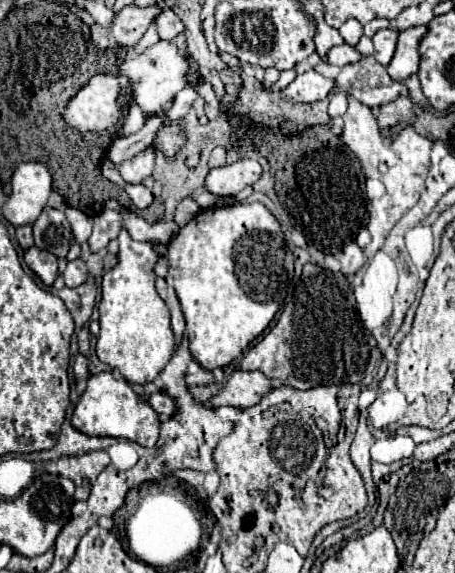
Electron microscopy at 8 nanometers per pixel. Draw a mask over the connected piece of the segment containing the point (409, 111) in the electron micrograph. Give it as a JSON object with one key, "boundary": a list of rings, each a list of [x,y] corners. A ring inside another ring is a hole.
{"boundary":[[[403,95],[377,109],[377,121],[381,129],[393,127],[399,123],[407,123],[411,121],[411,117],[413,117],[413,103],[409,97],[403,97]]]}

